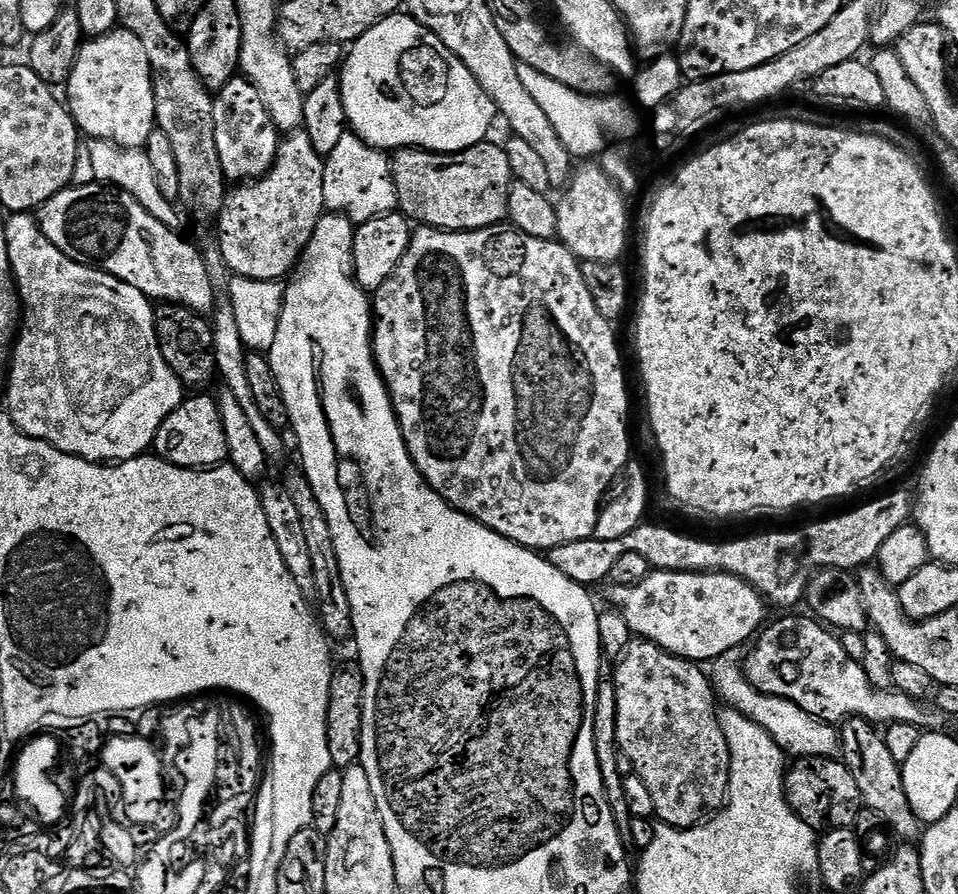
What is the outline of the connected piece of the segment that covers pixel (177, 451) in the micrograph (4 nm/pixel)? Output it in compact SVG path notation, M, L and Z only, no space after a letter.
M189 395L162 422L162 426L156 435L154 445L155 455L162 460L168 460L179 468L195 468L203 470L217 467L228 459L228 447L226 446L226 430L222 430L222 414L219 403L208 396Z

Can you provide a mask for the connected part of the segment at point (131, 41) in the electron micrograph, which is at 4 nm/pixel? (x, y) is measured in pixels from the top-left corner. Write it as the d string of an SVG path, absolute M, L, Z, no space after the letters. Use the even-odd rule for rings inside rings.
M113 30L104 36L94 36L87 42L81 43L80 53L74 62L74 70L68 79L66 91L68 91L66 107L85 137L105 140L106 143L112 143L120 149L143 149L150 134L157 127L150 58L146 58L142 42L138 42L138 38L134 38L134 34L129 32Z

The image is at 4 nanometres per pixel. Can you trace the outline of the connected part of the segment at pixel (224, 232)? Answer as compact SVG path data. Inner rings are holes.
M297 130L283 137L276 162L267 174L233 187L225 195L224 211L218 217L218 247L232 276L283 281L295 269L314 234L314 226L326 212L324 164L325 157L314 150L307 133Z

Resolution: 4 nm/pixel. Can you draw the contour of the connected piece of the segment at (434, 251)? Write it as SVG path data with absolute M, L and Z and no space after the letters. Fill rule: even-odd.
M420 226L413 231L410 246L406 250L406 254L402 256L402 262L398 262L394 274L390 274L390 278L386 278L386 282L382 282L382 286L374 293L374 299L371 301L374 313L372 352L376 356L376 368L380 372L385 386L388 387L388 393L396 411L396 421L400 424L402 438L406 442L414 466L418 466L422 478L451 508L457 508L462 514L466 514L470 519L477 520L482 526L494 530L499 536L504 536L506 539L522 545L523 548L533 550L551 550L558 546L566 546L566 542L593 539L596 535L596 523L600 517L600 509L609 495L608 487L615 482L616 475L627 466L628 455L632 452L632 444L628 441L628 384L624 381L624 368L620 365L620 348L616 345L616 332L612 329L615 327L613 321L598 314L598 306L594 306L594 298L590 298L590 290L586 290L586 278L582 274L580 265L581 261L577 260L576 255L565 244L561 244L559 239L530 238L526 233L518 232L511 226L479 228L473 232L444 232L440 228Z

